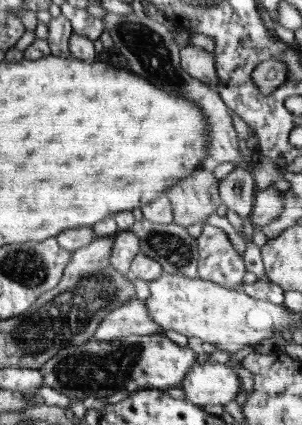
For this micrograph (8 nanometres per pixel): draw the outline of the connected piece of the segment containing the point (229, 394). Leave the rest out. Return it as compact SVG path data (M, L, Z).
M203 358L189 368L179 387L194 405L225 406L236 399L240 385L241 380L232 367Z

